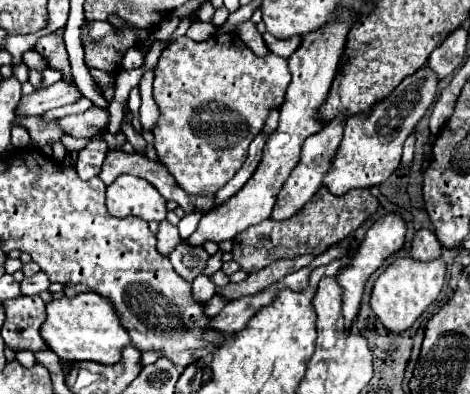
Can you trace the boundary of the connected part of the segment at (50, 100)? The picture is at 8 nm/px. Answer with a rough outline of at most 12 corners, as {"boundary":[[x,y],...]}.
{"boundary":[[76,85],[52,87],[22,95],[16,115],[44,115],[82,97]]}

